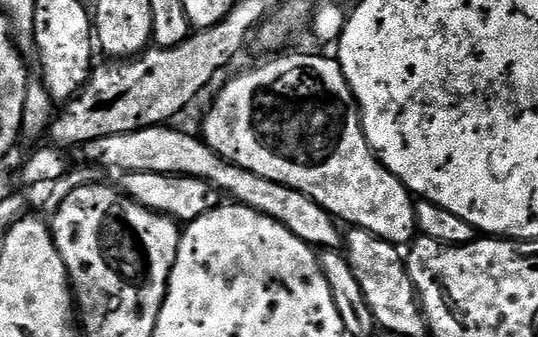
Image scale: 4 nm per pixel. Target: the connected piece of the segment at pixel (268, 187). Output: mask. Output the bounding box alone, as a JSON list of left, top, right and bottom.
[78,125,341,249]

